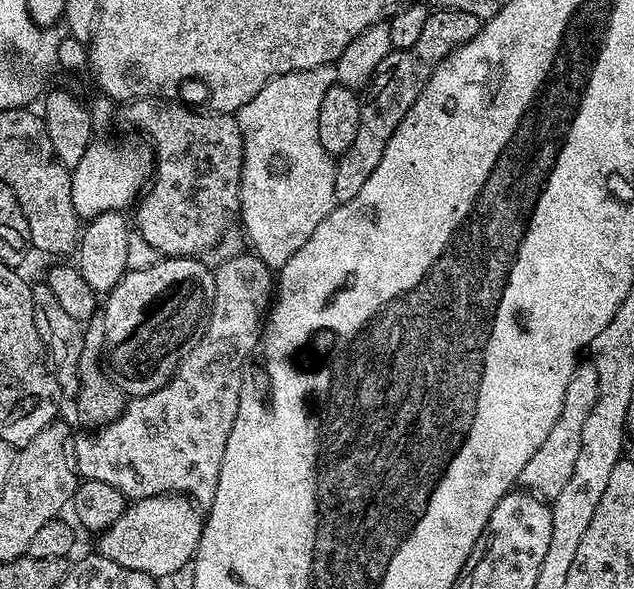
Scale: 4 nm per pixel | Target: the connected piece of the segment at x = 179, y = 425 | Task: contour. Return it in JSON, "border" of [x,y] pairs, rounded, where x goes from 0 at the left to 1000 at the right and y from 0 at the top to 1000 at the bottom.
{"border":[[[374,431],[349,440],[349,448],[344,452],[339,450],[341,497],[338,499],[334,538],[325,553],[325,560],[319,567],[319,574],[290,603],[290,613],[278,623],[278,632],[273,638],[249,662],[243,662],[229,672],[203,677],[196,688],[196,701],[180,716],[174,716],[167,722],[166,727],[155,727],[150,728],[150,732],[128,732],[128,740],[123,742],[121,747],[118,742],[118,745],[112,749],[110,766],[115,781],[120,784],[120,798],[132,815],[167,818],[167,825],[180,825],[180,832],[186,832],[197,846],[208,852],[222,849],[224,846],[237,846],[238,842],[262,842],[267,839],[293,842],[298,849],[315,859],[326,859],[338,852],[338,832],[344,832],[344,805],[350,798],[350,771],[356,771],[356,744],[363,744],[363,730],[369,723],[369,710],[375,710],[375,683],[379,681],[379,671],[385,660],[388,626],[393,623],[394,606],[405,596],[410,582],[410,565],[423,535],[426,511],[432,503],[431,457],[423,455],[401,431],[385,433],[386,431]]]}

